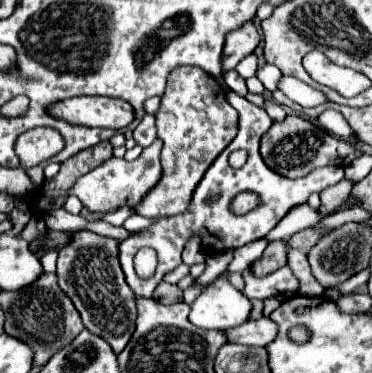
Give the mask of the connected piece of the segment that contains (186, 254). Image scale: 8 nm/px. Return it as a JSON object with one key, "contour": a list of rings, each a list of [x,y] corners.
{"contour":[[[192,235],[190,241],[186,243],[184,251],[182,251],[182,261],[186,265],[194,265],[194,263],[202,263],[206,259],[204,251],[202,251],[202,245],[200,245],[200,237],[198,235]]]}

